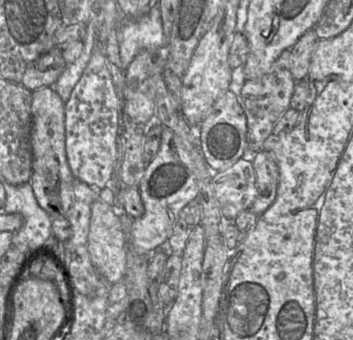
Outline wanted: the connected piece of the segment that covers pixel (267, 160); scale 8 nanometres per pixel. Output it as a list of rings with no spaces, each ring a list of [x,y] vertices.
[[[264,149],[252,154],[251,159],[256,174],[258,195],[250,210],[256,215],[261,215],[268,210],[276,199],[279,168],[273,154]]]

